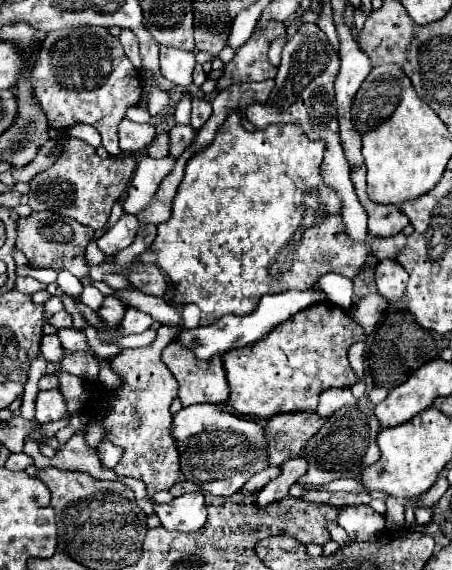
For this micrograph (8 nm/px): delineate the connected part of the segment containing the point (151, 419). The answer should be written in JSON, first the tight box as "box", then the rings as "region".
{"box":[84,348,180,498],"region":[[[124,348],[120,354],[108,358],[110,370],[120,376],[122,386],[102,398],[96,394],[96,384],[88,384],[92,394],[84,404],[86,416],[92,422],[102,422],[104,440],[124,446],[124,456],[114,466],[114,472],[142,480],[148,488],[148,498],[160,490],[170,490],[180,474],[180,456],[170,434],[172,416],[168,412],[170,402],[176,398],[178,382],[160,362],[160,352],[162,348]]]}

